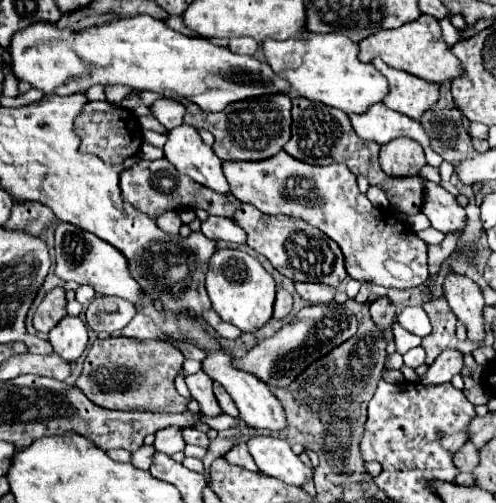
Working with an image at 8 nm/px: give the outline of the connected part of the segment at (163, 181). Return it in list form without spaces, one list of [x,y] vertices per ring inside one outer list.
[[[160,158],[154,162],[138,160],[130,168],[124,168],[120,172],[120,188],[122,188],[124,200],[128,200],[130,204],[134,204],[138,210],[142,210],[144,214],[152,218],[160,216],[166,210],[186,210],[186,208],[202,208],[214,216],[232,216],[232,212],[236,212],[242,206],[230,194],[220,196],[218,192],[212,192],[196,184],[192,178],[180,174],[166,158]]]

